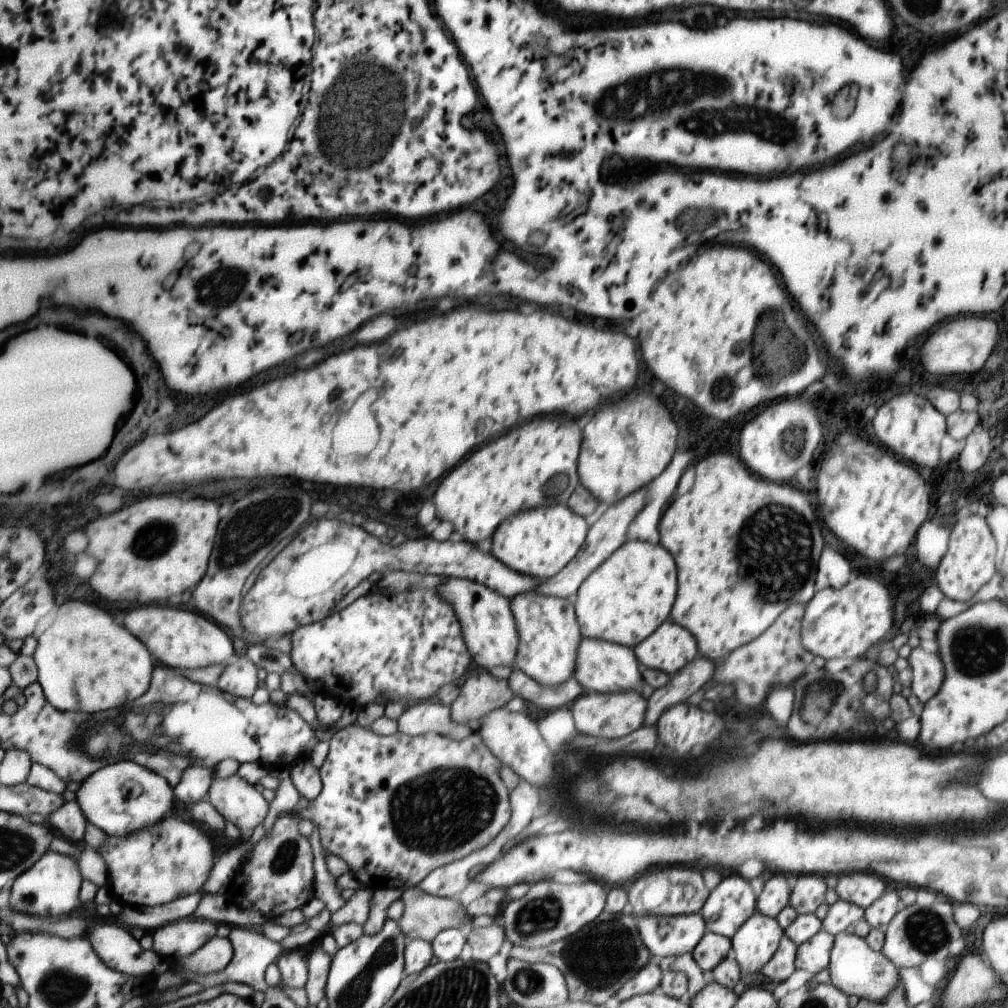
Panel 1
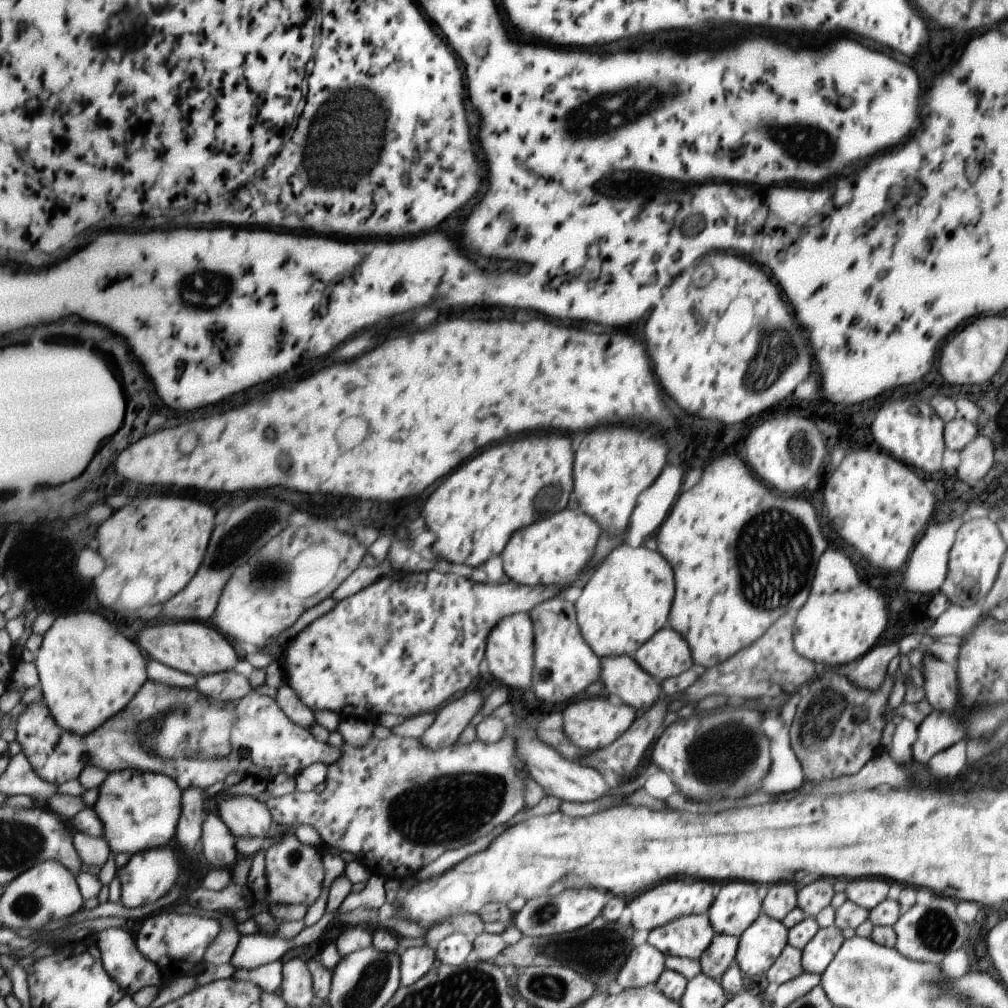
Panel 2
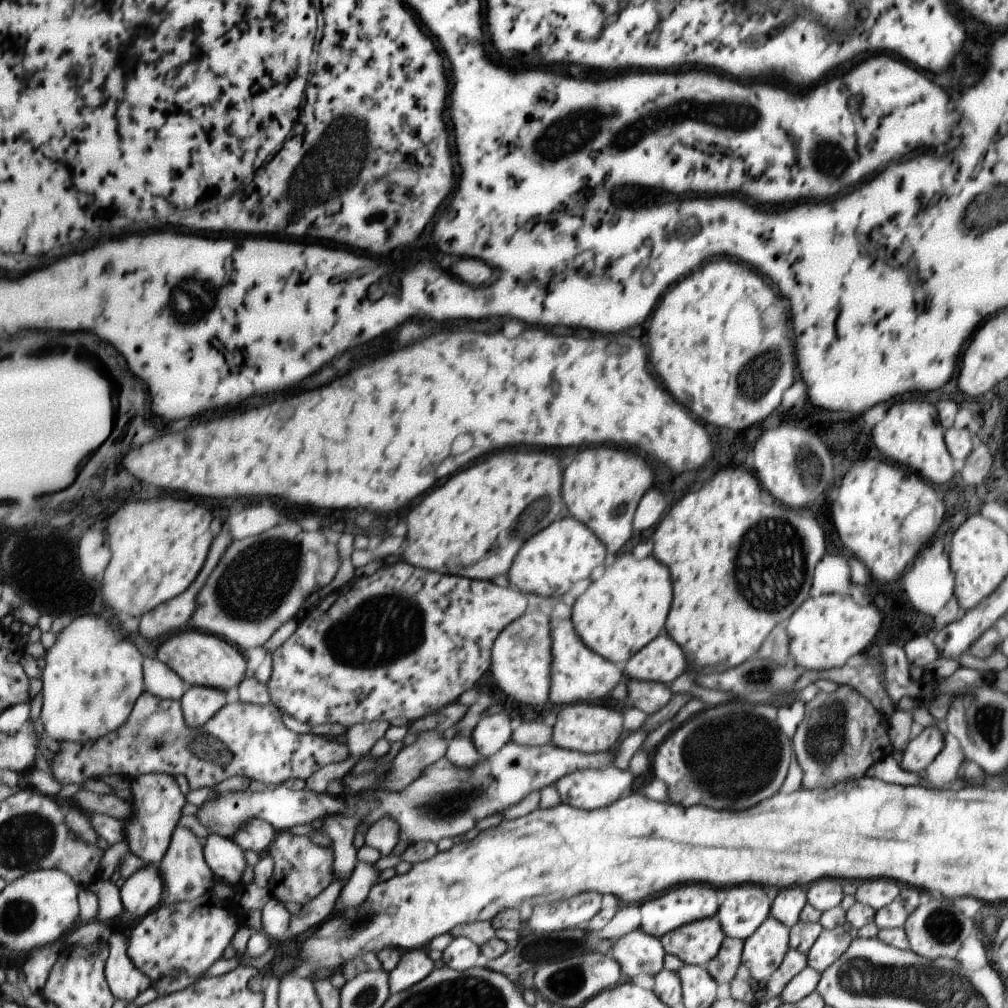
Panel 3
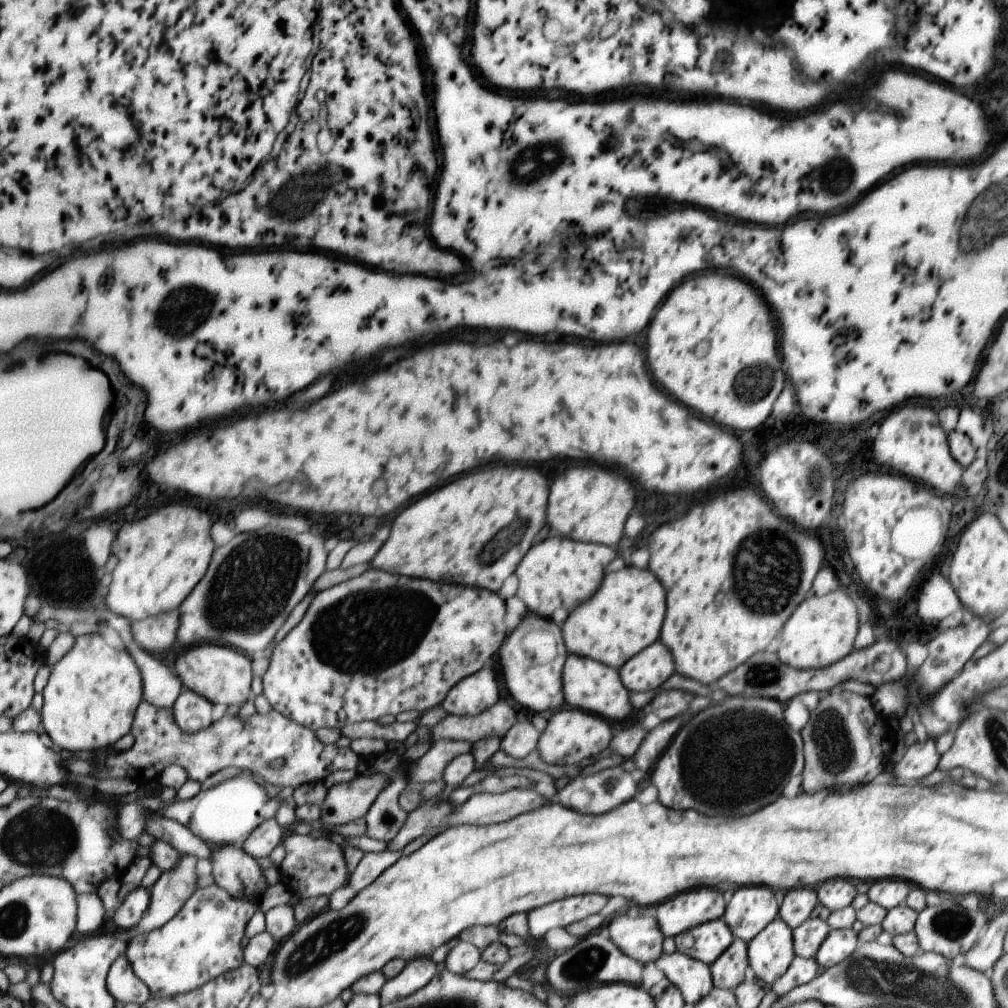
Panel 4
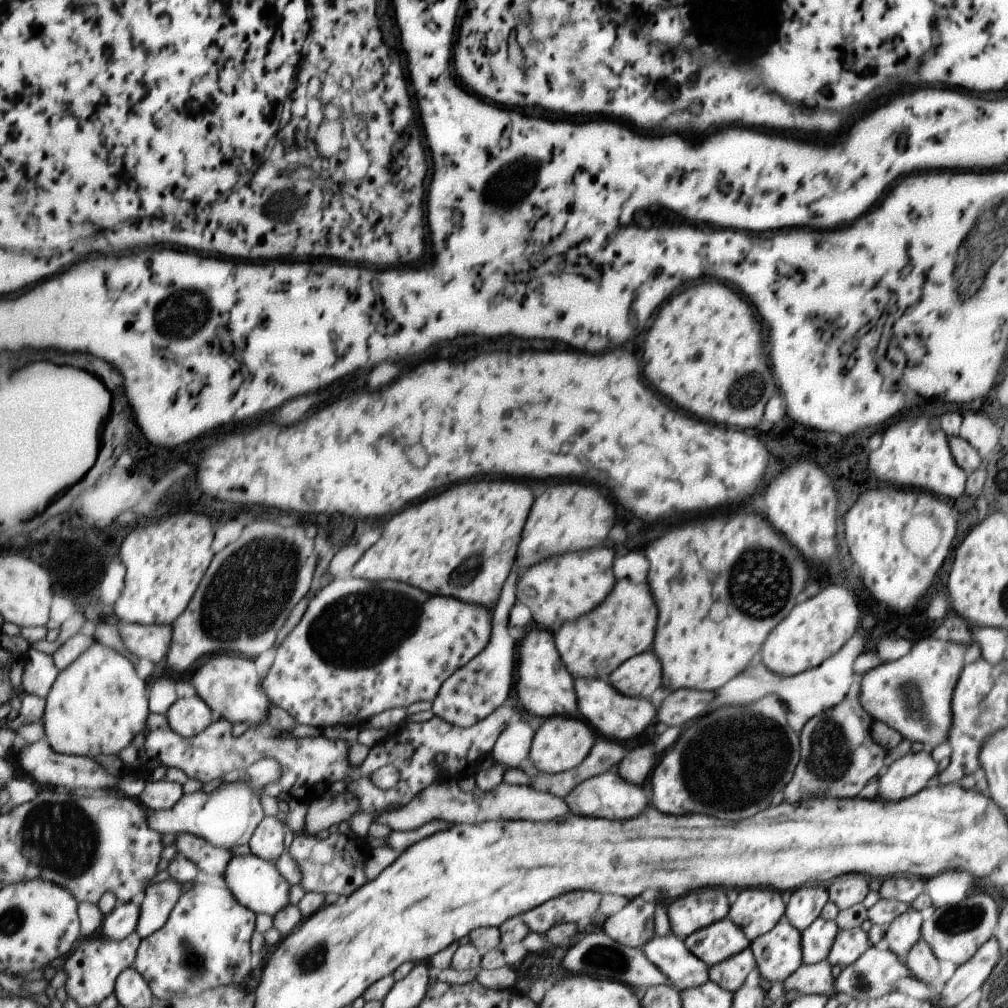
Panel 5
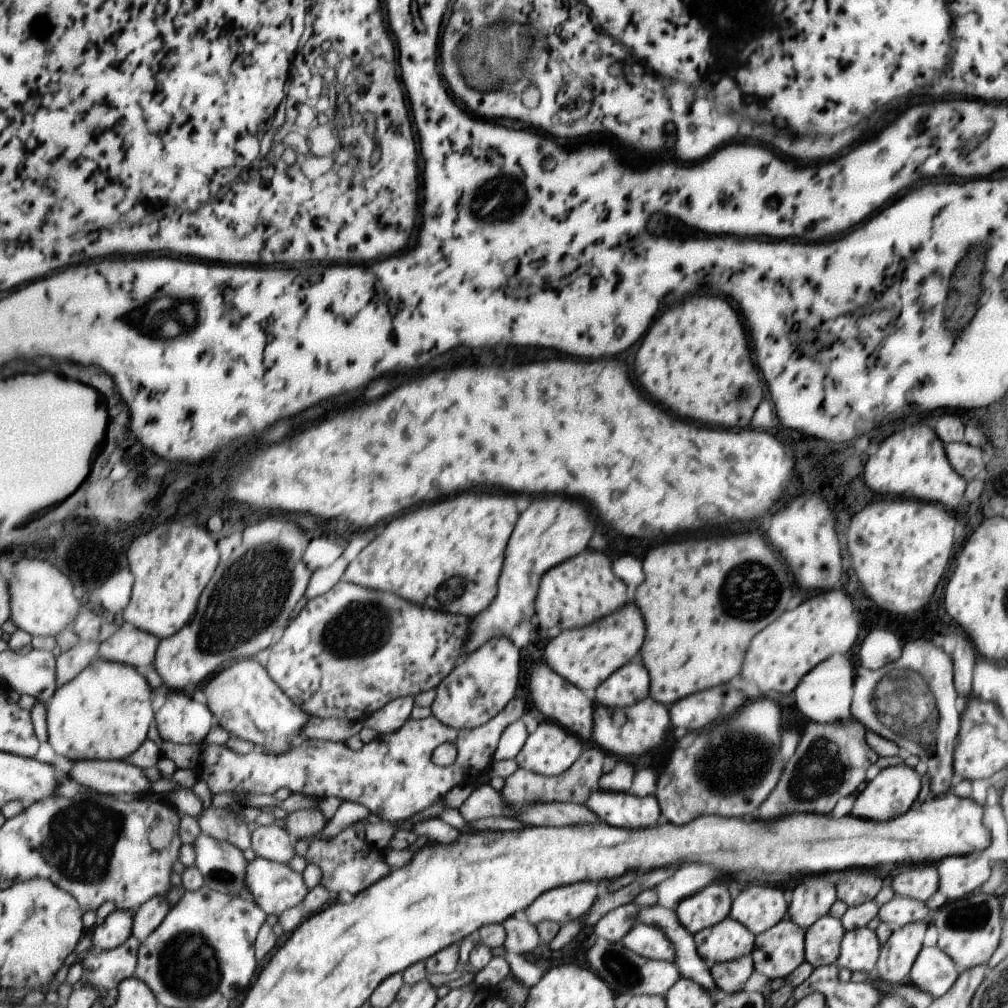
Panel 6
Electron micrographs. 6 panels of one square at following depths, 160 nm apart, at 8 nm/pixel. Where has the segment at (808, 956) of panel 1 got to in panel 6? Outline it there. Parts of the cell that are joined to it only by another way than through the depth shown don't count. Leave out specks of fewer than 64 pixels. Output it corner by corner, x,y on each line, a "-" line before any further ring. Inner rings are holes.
867,927
844,931
839,943
836,968
847,968
852,973
867,973
868,976
874,976
879,943
874,931

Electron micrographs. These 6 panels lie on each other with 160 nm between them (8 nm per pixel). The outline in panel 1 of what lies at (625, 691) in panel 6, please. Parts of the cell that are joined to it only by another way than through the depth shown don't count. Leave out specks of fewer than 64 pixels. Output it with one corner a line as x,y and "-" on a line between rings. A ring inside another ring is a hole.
667,620
645,640
631,648
641,667
671,676
685,668
697,654
697,640
682,626

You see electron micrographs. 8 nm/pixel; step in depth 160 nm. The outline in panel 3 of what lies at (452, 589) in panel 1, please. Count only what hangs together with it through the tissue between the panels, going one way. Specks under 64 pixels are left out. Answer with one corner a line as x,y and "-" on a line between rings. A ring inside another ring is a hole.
523,613
517,620
510,622
494,641
494,648
491,653
490,671
495,684
510,695
513,700
529,706
543,706
547,701
549,686
549,667
550,667
550,628
548,616
540,613

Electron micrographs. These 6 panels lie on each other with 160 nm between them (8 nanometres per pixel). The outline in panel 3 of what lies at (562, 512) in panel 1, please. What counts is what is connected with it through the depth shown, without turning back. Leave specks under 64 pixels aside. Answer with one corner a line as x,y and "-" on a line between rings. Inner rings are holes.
565,514
563,518
555,519
555,522
534,536
535,538
529,538
531,542
527,542
523,550
519,550
515,566
506,572
510,586
518,588
523,594
529,592
539,596
561,596
569,588
569,582
589,578
593,568
603,564
603,544
595,537
594,531
571,515

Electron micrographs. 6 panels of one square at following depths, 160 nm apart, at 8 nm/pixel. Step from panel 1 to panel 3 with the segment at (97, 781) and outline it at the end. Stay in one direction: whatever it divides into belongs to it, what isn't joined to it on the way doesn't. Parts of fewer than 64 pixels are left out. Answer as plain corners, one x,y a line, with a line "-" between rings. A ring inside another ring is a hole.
167,773
139,775
131,779
129,791
131,794
129,802
132,804
132,812
135,814
127,822
127,830
125,830
129,848
144,863
161,864
161,860
165,858
167,850
169,850
175,828
178,827
177,824
181,820
183,808
187,804
185,794
181,792
178,780

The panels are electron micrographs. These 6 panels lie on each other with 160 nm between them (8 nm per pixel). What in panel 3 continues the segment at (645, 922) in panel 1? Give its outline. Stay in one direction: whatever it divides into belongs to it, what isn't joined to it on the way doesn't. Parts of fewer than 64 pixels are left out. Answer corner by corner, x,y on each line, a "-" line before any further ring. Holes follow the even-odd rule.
715,915
687,923
658,937
665,953
676,956
685,965
701,966
713,960
724,938

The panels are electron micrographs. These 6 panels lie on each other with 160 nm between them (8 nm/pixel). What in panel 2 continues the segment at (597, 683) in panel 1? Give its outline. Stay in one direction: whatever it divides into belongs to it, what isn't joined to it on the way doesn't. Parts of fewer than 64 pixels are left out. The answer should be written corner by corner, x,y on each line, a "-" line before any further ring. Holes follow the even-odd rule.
627,655
619,657
603,657
599,658
601,662
601,676
598,680
603,685
607,694
617,696
623,704
632,706
639,713
645,709
649,709
661,694
660,684
650,674
640,667
632,657

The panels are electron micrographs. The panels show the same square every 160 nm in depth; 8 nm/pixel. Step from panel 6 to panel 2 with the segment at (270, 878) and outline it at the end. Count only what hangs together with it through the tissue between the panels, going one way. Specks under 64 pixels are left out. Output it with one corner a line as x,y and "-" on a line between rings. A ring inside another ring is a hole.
207,815
201,841
203,861
213,864
215,869
229,871
235,866
240,854
235,844
235,835
220,815

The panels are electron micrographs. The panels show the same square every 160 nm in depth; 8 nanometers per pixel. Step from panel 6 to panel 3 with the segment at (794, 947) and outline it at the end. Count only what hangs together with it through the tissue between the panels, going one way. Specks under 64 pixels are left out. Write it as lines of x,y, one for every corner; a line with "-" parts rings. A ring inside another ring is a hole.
769,917
743,940
742,963
753,980
767,980
789,950
789,932
778,919

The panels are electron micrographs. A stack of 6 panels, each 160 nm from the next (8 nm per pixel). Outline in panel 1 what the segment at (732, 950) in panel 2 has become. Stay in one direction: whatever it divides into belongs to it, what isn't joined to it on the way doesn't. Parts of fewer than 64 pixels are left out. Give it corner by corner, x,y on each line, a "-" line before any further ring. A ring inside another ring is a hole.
707,931
691,952
691,956
702,971
711,970
724,960
730,946
730,939

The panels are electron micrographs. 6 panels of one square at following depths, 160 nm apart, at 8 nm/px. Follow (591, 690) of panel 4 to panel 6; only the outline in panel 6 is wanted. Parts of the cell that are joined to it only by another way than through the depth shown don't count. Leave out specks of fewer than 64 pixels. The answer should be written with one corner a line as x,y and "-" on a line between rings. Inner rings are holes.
650,696
645,697
642,701
635,702
634,705
617,710
594,704
593,730
595,730
595,738
591,741
594,744
599,744
603,750
607,750
615,756
623,756
623,758
645,754
647,750
655,748
665,738
669,721
671,721
671,718
667,716
667,710
661,704
657,704
655,699

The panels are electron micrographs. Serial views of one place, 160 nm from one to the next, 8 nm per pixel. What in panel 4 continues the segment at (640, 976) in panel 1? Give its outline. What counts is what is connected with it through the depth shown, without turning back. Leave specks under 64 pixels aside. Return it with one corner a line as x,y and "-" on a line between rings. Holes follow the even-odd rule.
640,914
634,918
617,916
607,924
604,933
621,952
644,966
661,956
664,937
653,914

